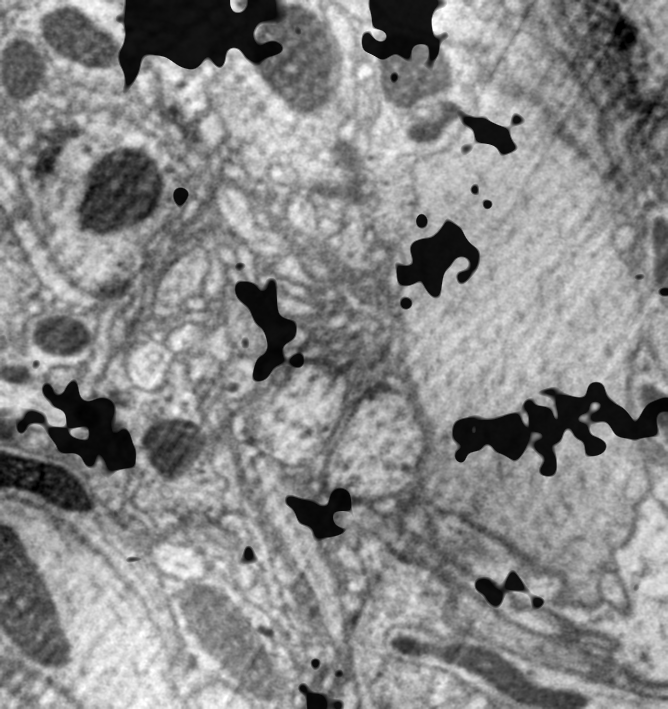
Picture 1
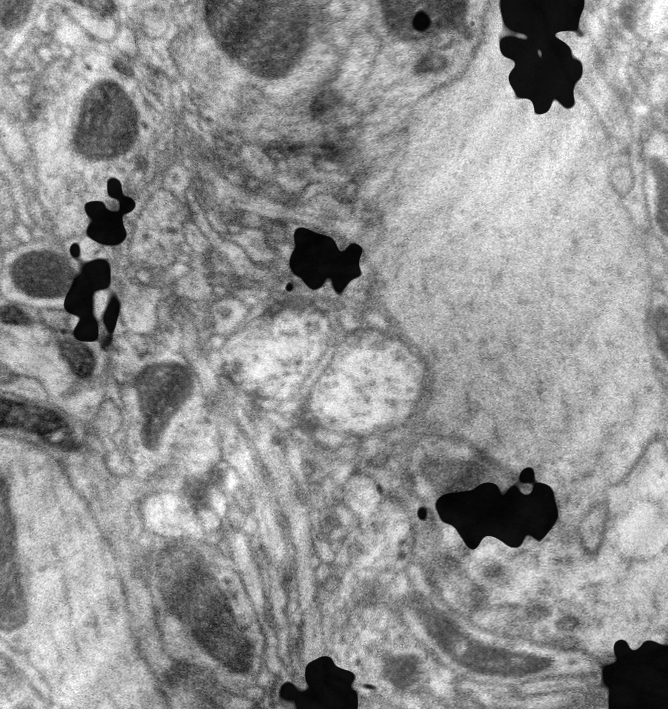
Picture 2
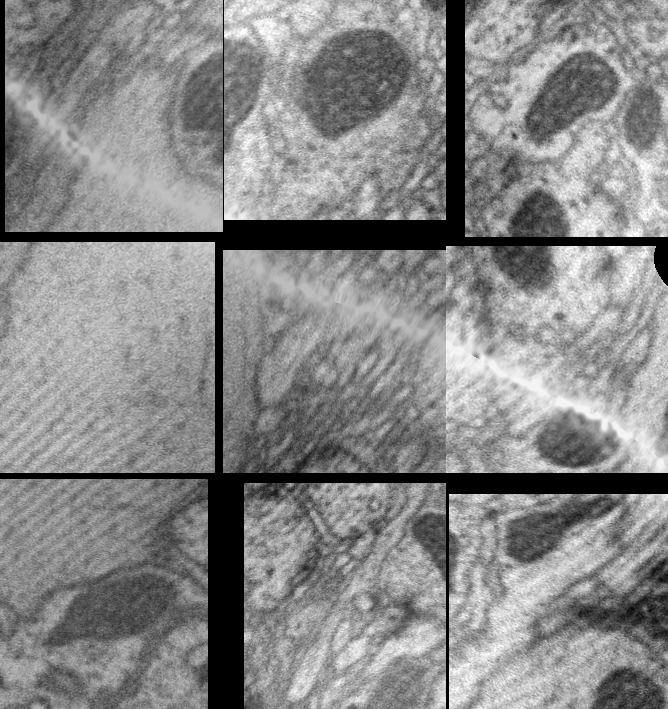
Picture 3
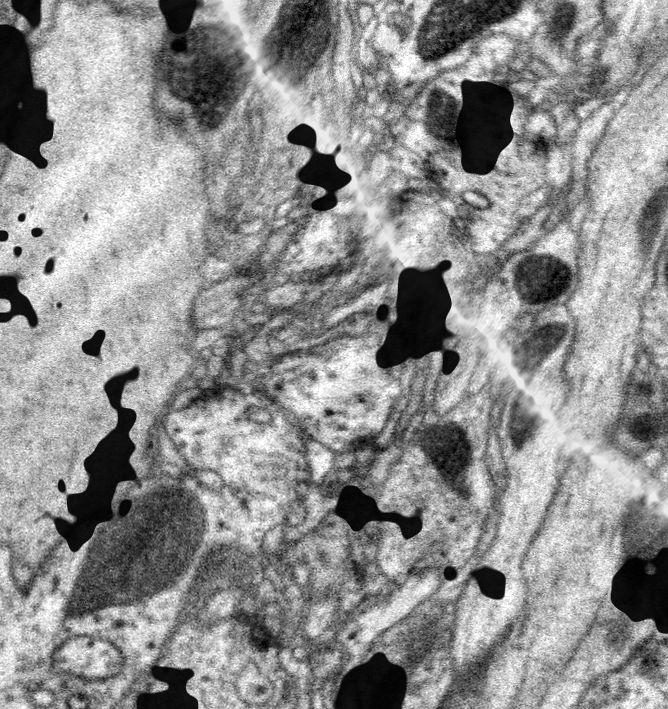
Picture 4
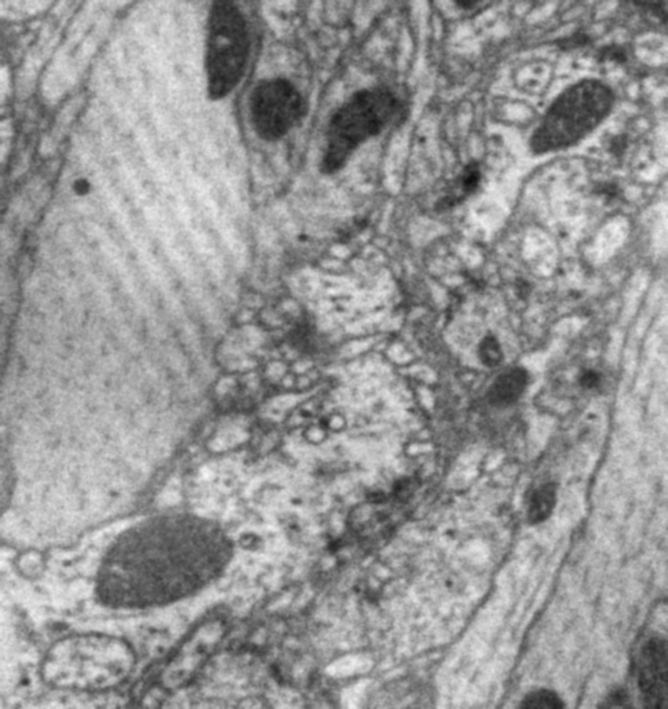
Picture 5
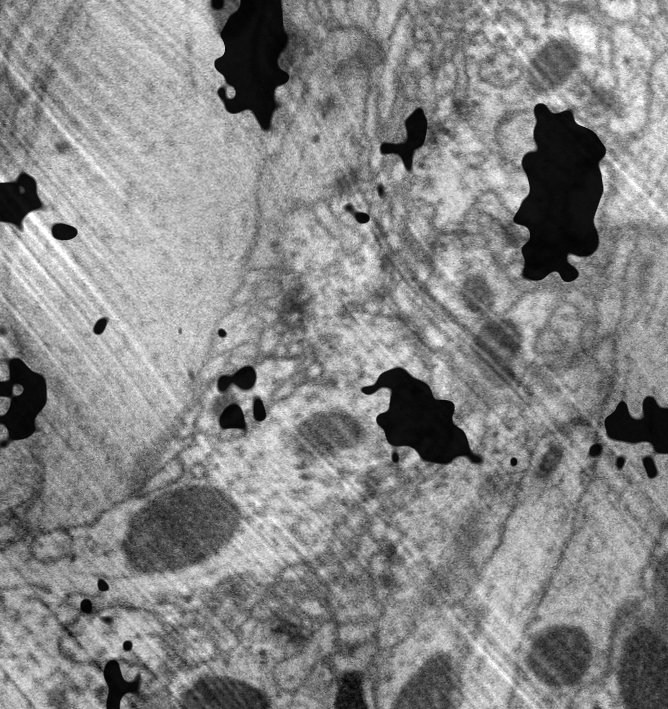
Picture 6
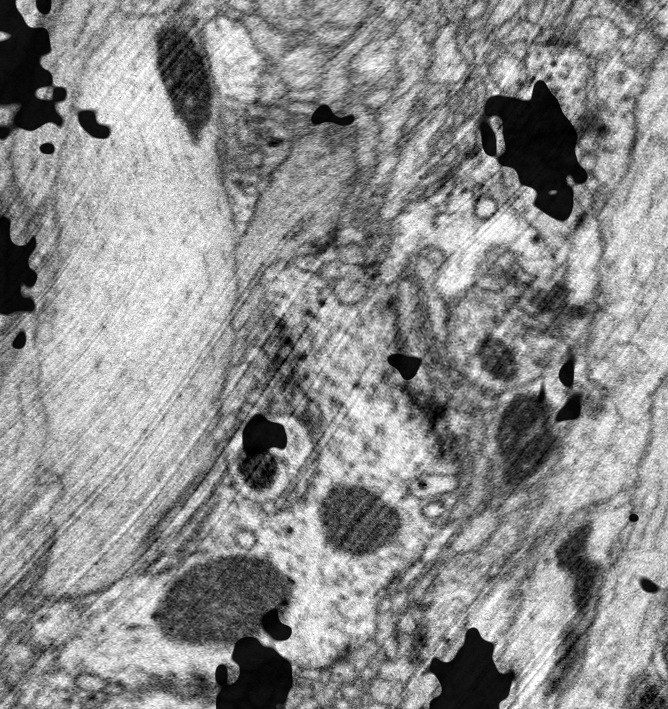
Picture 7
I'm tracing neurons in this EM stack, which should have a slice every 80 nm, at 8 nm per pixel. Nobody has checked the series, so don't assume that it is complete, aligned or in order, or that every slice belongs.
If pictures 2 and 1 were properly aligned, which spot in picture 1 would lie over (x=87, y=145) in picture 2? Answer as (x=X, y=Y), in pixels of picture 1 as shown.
(x=102, y=214)

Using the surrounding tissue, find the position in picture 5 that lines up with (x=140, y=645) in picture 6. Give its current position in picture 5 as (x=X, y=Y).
(x=111, y=677)

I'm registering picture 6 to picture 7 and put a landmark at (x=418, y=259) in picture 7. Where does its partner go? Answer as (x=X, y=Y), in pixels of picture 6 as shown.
(x=411, y=210)

